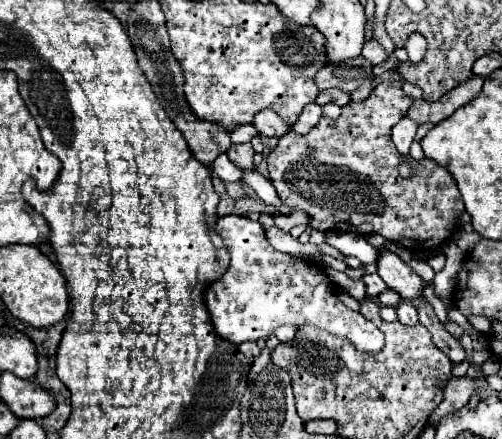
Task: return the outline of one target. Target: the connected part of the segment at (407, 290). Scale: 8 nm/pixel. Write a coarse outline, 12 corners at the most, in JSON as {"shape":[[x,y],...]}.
{"shape":[[381,250],[377,274],[403,300],[423,298],[423,278]]}

